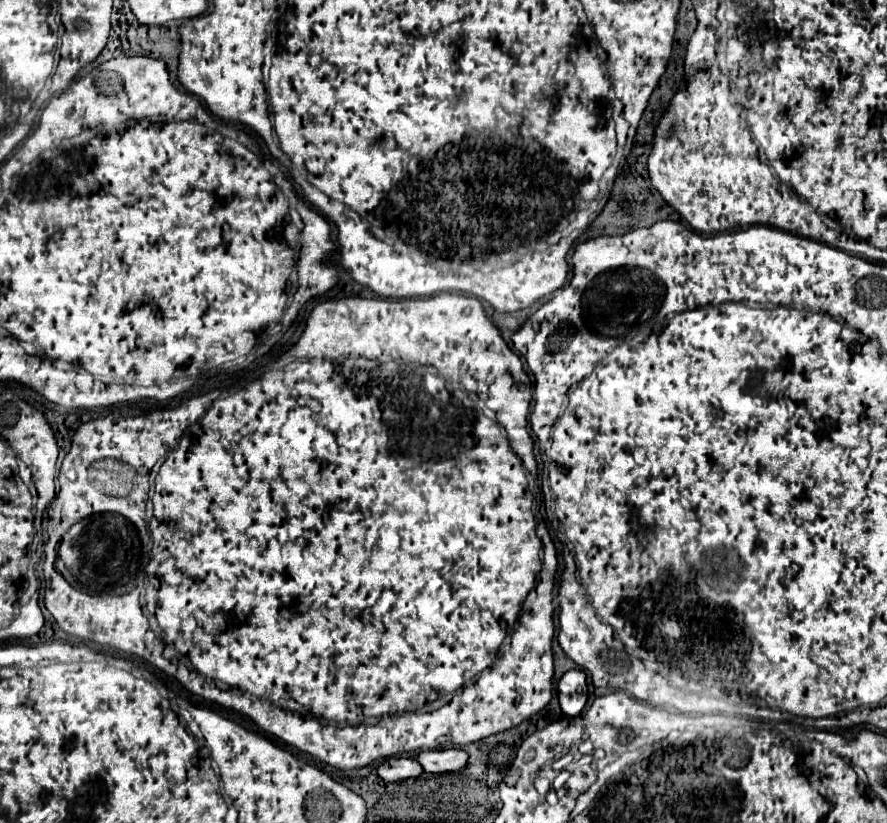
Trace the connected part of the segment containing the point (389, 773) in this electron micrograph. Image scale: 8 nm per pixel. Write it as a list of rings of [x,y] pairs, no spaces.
[[[399,756],[399,758],[389,758],[377,768],[377,774],[387,780],[387,782],[401,782],[407,778],[417,778],[423,774],[419,762],[413,756]]]

